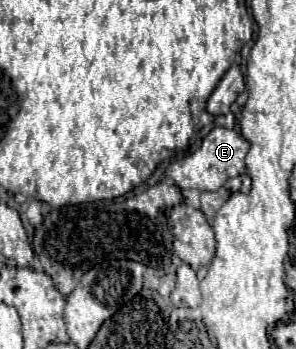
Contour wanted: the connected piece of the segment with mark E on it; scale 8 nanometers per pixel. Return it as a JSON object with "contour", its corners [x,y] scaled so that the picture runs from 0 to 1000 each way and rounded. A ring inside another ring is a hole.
{"contour":[[[720,364],[713,381],[686,398],[679,421],[618,456],[591,456],[564,473],[557,507],[578,513],[605,542],[672,542],[672,547],[733,547],[767,513],[828,496],[828,444],[841,410],[787,370]]]}

